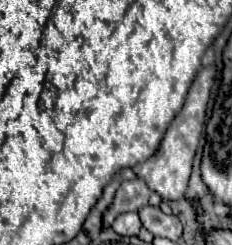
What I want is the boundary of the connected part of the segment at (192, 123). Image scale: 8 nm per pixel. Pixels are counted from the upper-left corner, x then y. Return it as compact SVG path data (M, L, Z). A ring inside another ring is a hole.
M215 66L203 68L199 72L199 76L195 78L195 82L191 84L185 104L179 110L179 114L175 116L175 120L169 124L157 152L147 158L141 164L135 164L131 170L137 174L137 178L145 180L145 184L157 192L163 200L181 200L189 182L189 174L191 174L191 166L193 166L193 156L197 152L199 146L199 136L205 124L205 112L207 112L207 100L209 100L209 92L213 86L213 76L215 76Z

